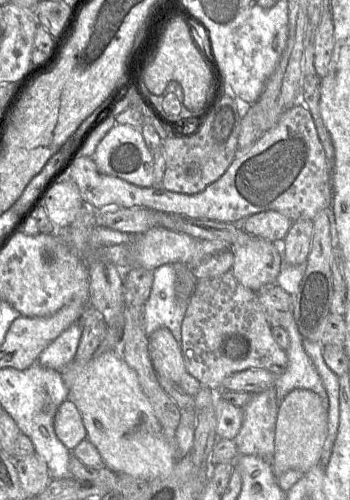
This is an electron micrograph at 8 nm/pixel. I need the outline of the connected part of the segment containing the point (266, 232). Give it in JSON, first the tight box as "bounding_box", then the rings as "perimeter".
{"bounding_box":[241,210,292,241],"perimeter":[[[271,210],[248,216],[241,227],[248,234],[275,241],[285,238],[292,223],[286,215]]]}

